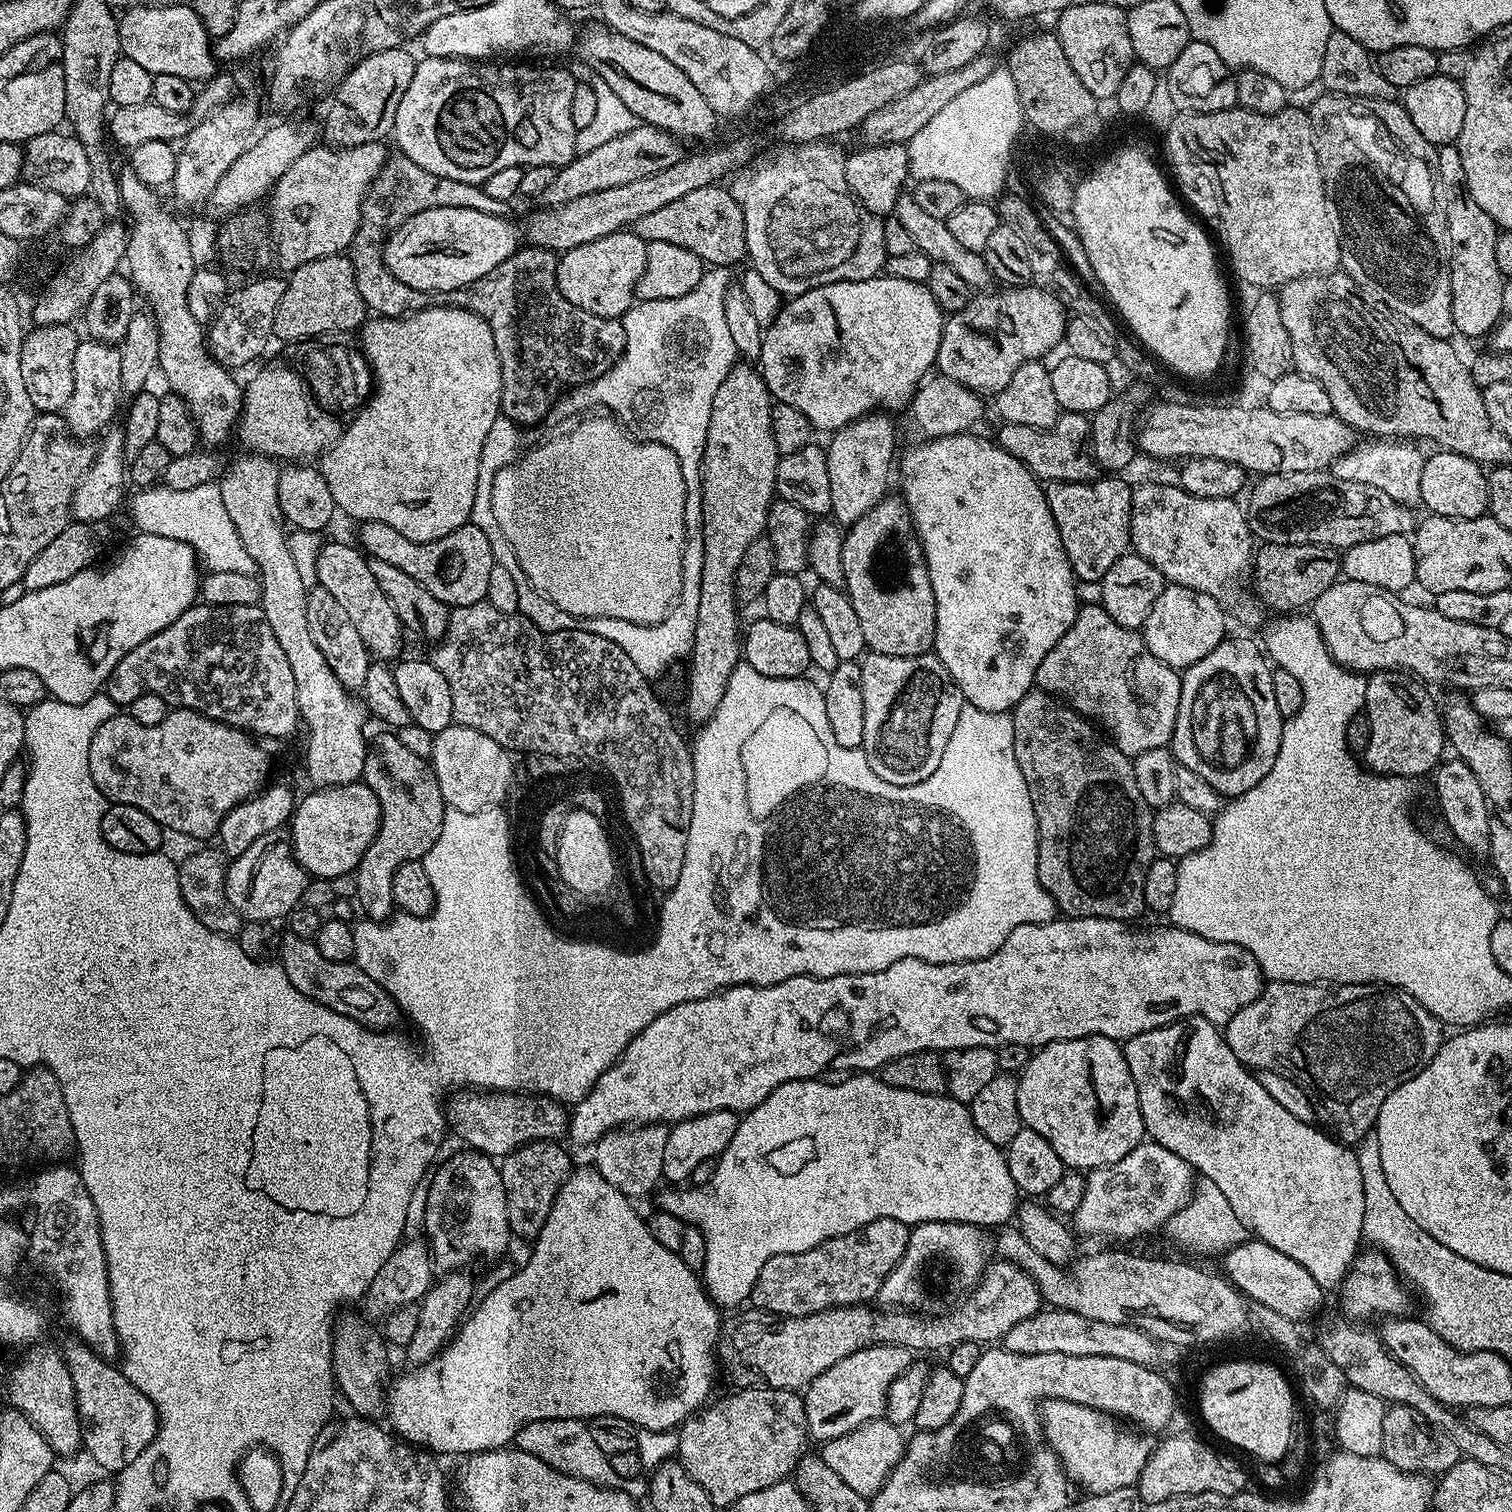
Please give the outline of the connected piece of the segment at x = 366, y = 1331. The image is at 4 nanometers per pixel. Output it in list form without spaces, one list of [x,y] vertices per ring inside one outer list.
[[[345,1311],[337,1315],[332,1329],[332,1375],[341,1397],[346,1398],[355,1415],[374,1412],[380,1406],[380,1378],[384,1374],[384,1337],[375,1323],[366,1322],[363,1315]]]

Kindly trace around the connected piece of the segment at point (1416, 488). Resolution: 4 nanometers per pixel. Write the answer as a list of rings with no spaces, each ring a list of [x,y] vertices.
[[[1376,438],[1372,444],[1357,443],[1342,458],[1338,458],[1331,466],[1335,476],[1341,476],[1346,482],[1362,482],[1366,486],[1378,486],[1378,490],[1390,494],[1394,502],[1416,506],[1420,504],[1422,490],[1422,466],[1426,459],[1412,442],[1393,442],[1388,438]]]

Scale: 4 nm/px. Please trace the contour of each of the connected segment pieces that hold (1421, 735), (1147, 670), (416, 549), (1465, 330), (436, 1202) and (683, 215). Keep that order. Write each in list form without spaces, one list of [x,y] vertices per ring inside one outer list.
[[[1399,670],[1373,672],[1367,677],[1368,685],[1364,695],[1363,715],[1370,722],[1370,742],[1362,754],[1363,763],[1369,772],[1382,776],[1406,776],[1421,778],[1435,773],[1436,767],[1445,759],[1446,737],[1444,734],[1444,718],[1441,709],[1436,708],[1436,700],[1429,689],[1415,676]]]
[[[1093,602],[1085,608],[1083,605],[1077,611],[1070,630],[1066,630],[1066,634],[1058,638],[1058,646],[1054,646],[1054,650],[1050,650],[1046,658],[1042,658],[1042,666],[1038,666],[1036,671],[1035,687],[1049,696],[1055,696],[1081,716],[1095,722],[1113,746],[1131,758],[1145,750],[1158,750],[1171,745],[1178,718],[1178,702],[1182,698],[1180,677],[1181,673],[1177,669],[1166,666],[1166,662],[1150,654],[1139,631],[1118,626],[1118,622],[1110,618],[1105,608]]]
[[[365,520],[359,528],[358,547],[365,557],[387,562],[389,566],[410,574],[414,582],[426,586],[426,590],[430,590],[430,594],[443,604],[457,608],[479,604],[485,599],[494,561],[490,541],[478,525],[471,522],[463,524],[454,530],[454,534],[446,534],[446,538],[438,538],[434,542],[410,542],[406,534],[398,534],[398,530],[394,530],[394,526],[386,526],[386,522]]]
[[[1441,144],[1438,149],[1434,176],[1442,193],[1442,211],[1448,231],[1446,259],[1448,273],[1452,275],[1454,326],[1459,335],[1487,337],[1505,315],[1502,294],[1506,277],[1499,272],[1497,255],[1494,254],[1498,229],[1490,214],[1486,214],[1478,202],[1468,197],[1464,187],[1462,158],[1456,145]]]
[[[463,1151],[454,1153],[437,1172],[435,1169],[431,1173],[427,1181],[428,1197],[422,1200],[422,1232],[426,1237],[428,1251],[432,1254],[433,1269],[440,1274],[455,1274],[467,1269],[467,1264],[475,1260],[496,1260],[507,1250],[510,1241],[506,1190],[502,1186],[497,1161],[483,1152]]]
[[[711,184],[702,190],[690,190],[683,198],[677,198],[658,210],[651,211],[644,218],[638,218],[634,225],[637,236],[646,242],[671,242],[686,250],[694,250],[705,265],[713,268],[731,269],[741,259],[747,257],[746,226],[744,206],[724,189],[724,186]]]

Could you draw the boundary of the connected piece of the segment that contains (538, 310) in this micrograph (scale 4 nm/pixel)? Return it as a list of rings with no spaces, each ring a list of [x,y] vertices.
[[[522,246],[513,256],[506,258],[506,262],[494,266],[490,274],[478,278],[478,282],[446,296],[447,303],[453,308],[468,308],[490,326],[498,350],[498,362],[502,366],[500,411],[521,426],[536,424],[544,415],[547,417],[565,390],[606,375],[626,346],[626,330],[619,319],[611,320],[590,314],[590,310],[578,310],[578,306],[562,298],[556,281],[557,259],[557,253],[549,252],[547,248]]]

